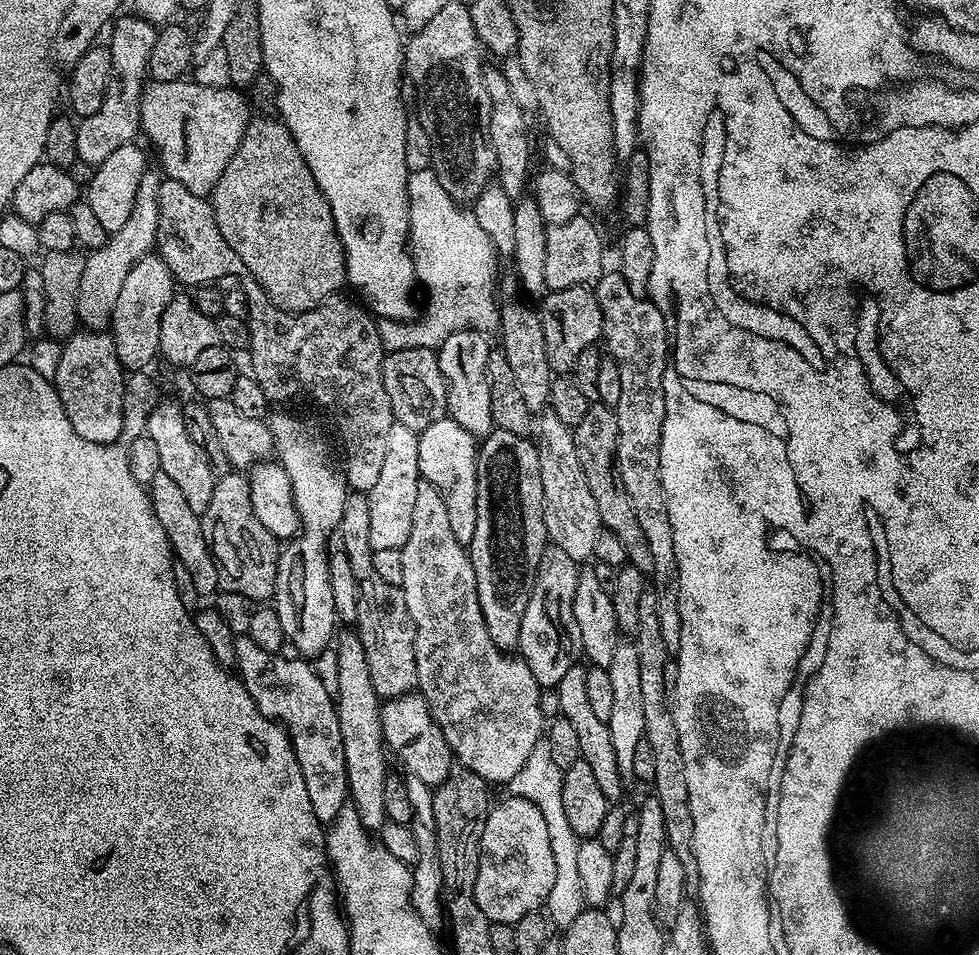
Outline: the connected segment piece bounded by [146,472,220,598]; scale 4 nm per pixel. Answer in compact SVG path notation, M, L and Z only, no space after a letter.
M165 472L154 474L154 482L146 485L148 497L152 499L154 514L158 522L162 522L162 530L166 530L168 545L172 547L172 555L186 570L190 570L190 578L194 578L194 586L201 597L208 598L220 588L220 579L216 569L216 559L212 556L212 549L208 546L206 524L201 513L190 510L186 497Z

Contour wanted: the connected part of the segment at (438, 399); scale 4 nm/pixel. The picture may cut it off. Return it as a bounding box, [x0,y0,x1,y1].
[384,348,448,434]

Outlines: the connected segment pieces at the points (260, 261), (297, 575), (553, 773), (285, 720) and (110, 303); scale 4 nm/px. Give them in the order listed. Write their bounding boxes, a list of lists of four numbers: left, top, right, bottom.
[[210,114,345,312],[266,410,350,658],[507,738,587,928],[234,634,348,822],[76,171,162,330]]

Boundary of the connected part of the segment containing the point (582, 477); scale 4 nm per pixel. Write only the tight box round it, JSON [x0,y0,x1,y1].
[534,410,602,562]

